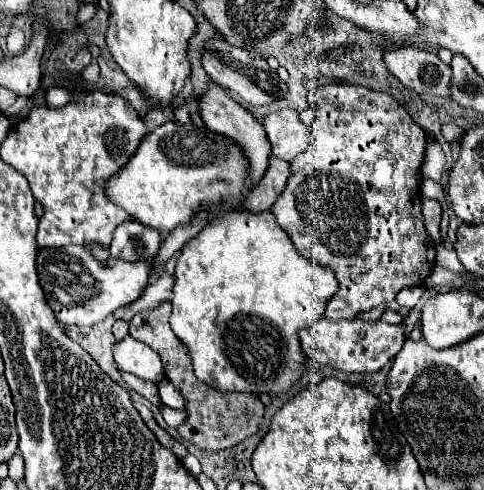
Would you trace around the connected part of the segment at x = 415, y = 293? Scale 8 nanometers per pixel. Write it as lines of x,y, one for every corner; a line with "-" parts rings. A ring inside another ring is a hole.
411,286
411,288
403,288
403,290
399,290
399,292
397,292
395,302
397,302
399,306
413,308
413,306
419,302
419,298
421,298
421,294
423,294
423,292
425,292
425,288
423,288
423,286

